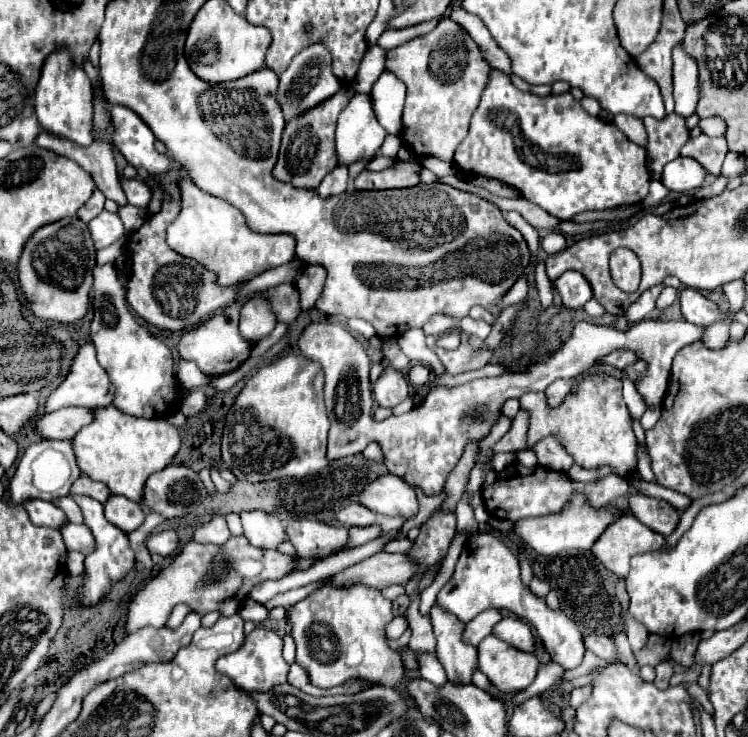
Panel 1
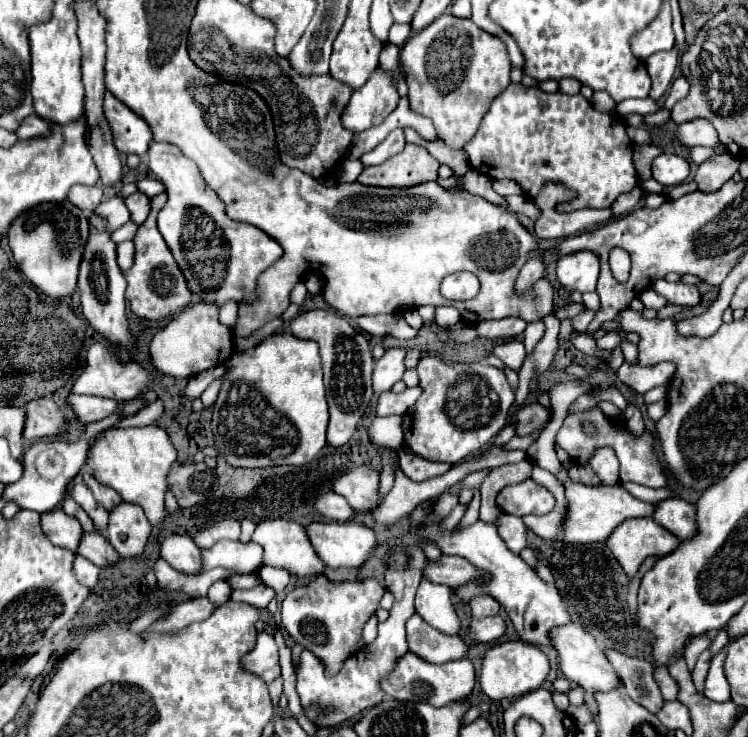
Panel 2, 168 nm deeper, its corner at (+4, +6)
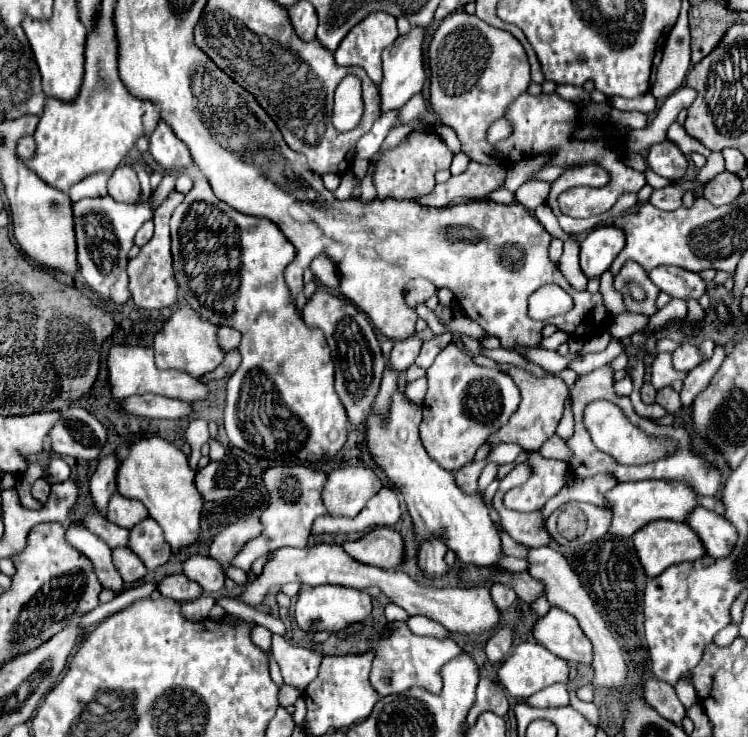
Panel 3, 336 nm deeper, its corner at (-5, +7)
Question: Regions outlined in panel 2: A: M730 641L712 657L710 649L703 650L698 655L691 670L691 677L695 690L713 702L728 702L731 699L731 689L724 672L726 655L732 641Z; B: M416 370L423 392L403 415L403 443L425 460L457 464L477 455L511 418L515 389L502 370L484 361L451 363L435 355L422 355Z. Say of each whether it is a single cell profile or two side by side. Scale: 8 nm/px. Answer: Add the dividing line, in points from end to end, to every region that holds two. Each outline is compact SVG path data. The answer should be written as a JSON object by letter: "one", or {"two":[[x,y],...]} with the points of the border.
{"A":{"two":[[712,657],[703,682],[703,692]]},"B":"one"}

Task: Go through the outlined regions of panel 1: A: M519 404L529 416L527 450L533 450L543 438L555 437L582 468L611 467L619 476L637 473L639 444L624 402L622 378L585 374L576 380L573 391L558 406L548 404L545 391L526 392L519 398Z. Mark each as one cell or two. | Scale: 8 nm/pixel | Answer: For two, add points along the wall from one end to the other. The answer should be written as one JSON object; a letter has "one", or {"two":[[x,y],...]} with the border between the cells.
{"A":"one"}

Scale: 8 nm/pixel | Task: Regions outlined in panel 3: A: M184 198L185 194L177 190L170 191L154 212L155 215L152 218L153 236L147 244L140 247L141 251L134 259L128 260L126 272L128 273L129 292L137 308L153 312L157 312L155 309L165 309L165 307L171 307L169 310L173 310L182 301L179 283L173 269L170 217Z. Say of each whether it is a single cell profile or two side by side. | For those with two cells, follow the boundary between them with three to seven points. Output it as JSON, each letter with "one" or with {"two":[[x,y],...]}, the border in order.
{"A":"one"}

